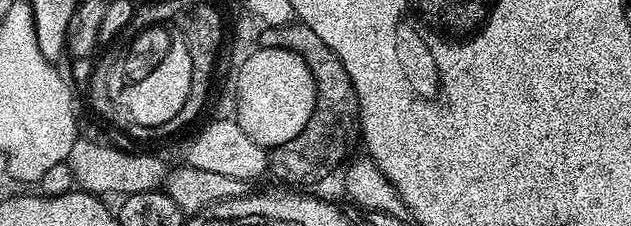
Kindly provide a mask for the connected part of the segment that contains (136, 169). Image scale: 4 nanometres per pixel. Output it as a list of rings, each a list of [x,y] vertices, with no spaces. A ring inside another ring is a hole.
[[[79,137],[70,149],[66,167],[72,170],[72,179],[81,191],[88,191],[92,195],[103,196],[104,191],[112,195],[123,197],[157,190],[166,178],[166,166],[160,160],[159,154],[131,155],[120,147],[107,147],[104,143],[95,143],[92,139]]]

